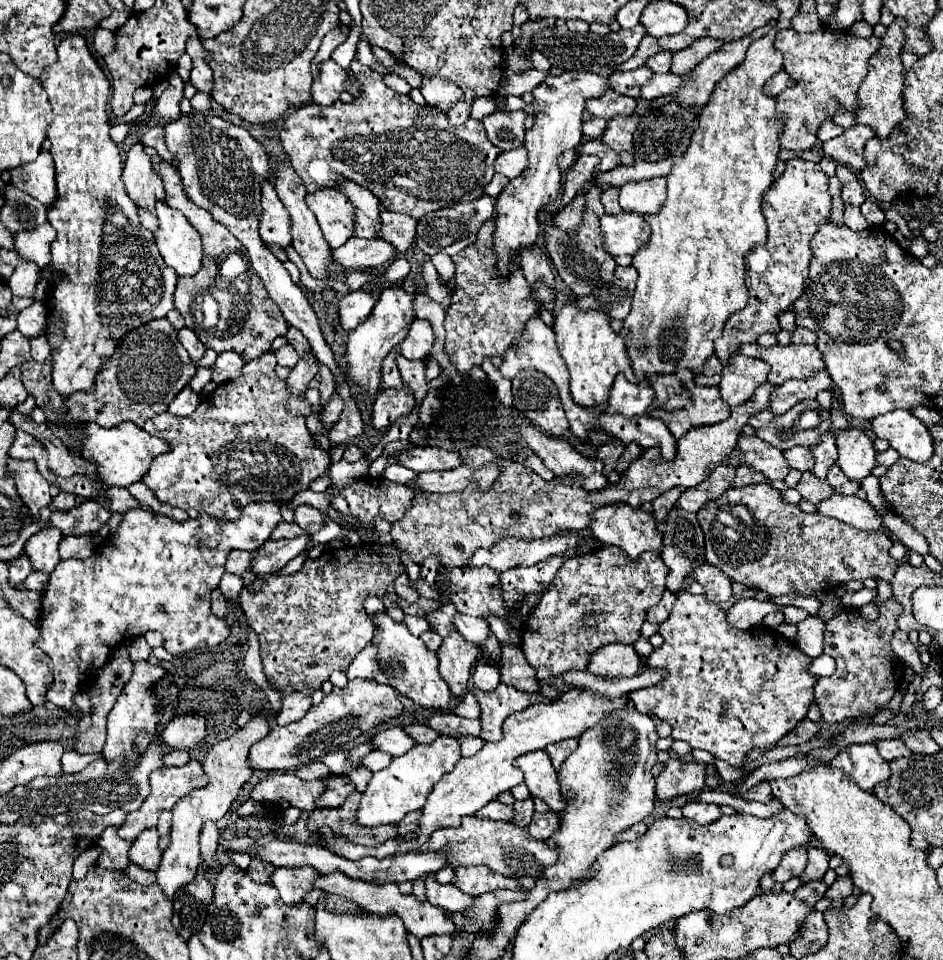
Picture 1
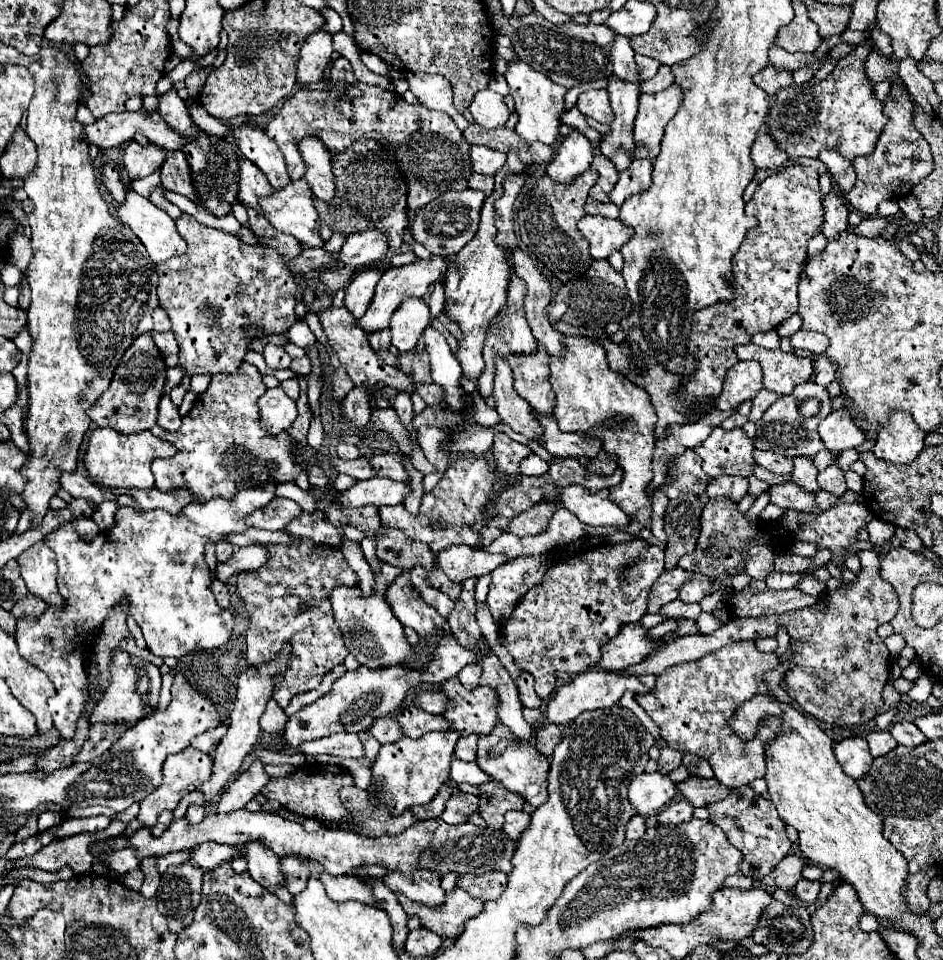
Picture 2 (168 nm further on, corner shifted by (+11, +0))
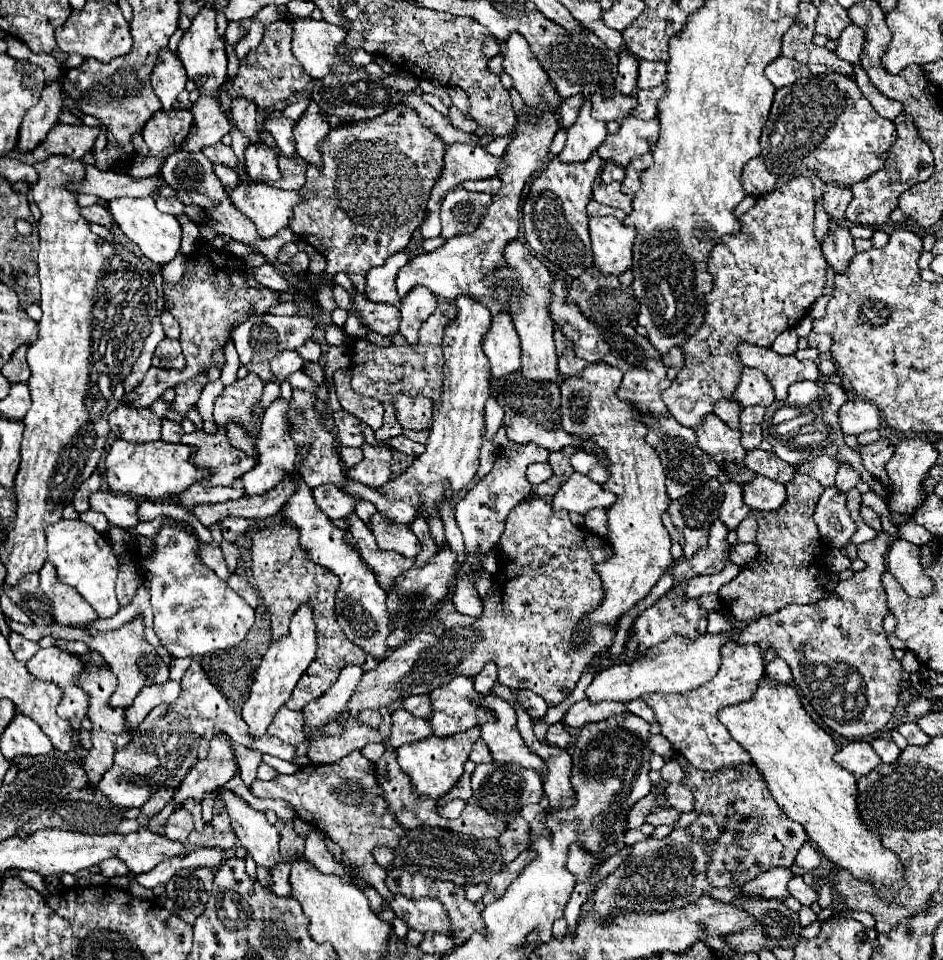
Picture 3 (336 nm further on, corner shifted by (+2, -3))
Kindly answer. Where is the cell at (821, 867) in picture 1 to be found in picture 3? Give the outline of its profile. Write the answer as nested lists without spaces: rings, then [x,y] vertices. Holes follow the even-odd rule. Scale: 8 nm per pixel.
[[[774,868],[768,870],[766,874],[760,874],[758,878],[746,882],[740,890],[742,896],[762,896],[762,898],[788,898],[788,880],[792,878],[792,870],[790,868]]]

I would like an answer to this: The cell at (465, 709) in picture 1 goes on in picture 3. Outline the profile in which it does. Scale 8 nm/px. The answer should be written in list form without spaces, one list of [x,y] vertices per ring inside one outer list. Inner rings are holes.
[[[410,696],[410,698],[402,698],[402,706],[414,714],[414,716],[422,716],[428,718],[430,716],[430,698],[428,696]]]

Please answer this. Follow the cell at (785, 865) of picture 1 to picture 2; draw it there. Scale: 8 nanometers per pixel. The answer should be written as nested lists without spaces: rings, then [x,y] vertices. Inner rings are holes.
[[[739,787],[737,791],[731,791],[723,801],[707,805],[707,809],[711,811],[711,821],[719,825],[729,841],[743,853],[741,873],[753,881],[761,881],[765,875],[769,875],[769,871],[773,871],[773,867],[777,867],[777,863],[789,855],[791,841],[785,835],[785,825],[777,815],[777,809],[753,789]]]

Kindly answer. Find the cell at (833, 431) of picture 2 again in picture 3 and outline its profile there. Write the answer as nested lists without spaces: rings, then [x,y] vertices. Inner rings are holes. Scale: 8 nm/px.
[[[860,398],[848,400],[840,408],[840,426],[844,434],[858,436],[864,430],[876,430],[880,426],[880,412],[874,404]]]

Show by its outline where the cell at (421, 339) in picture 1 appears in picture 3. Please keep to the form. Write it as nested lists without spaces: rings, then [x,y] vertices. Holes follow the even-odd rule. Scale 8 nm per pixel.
[[[424,286],[414,288],[406,296],[406,302],[400,304],[400,312],[402,312],[400,334],[410,344],[418,342],[418,330],[428,320],[428,316],[436,310],[436,304],[438,304],[438,298],[430,294],[430,290],[426,290]]]

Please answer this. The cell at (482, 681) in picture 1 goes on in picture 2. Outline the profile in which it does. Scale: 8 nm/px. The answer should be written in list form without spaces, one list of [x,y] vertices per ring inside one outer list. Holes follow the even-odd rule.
[[[471,663],[471,665],[465,665],[461,671],[459,671],[459,681],[463,683],[465,689],[475,689],[479,685],[479,677],[481,677],[481,667]]]

